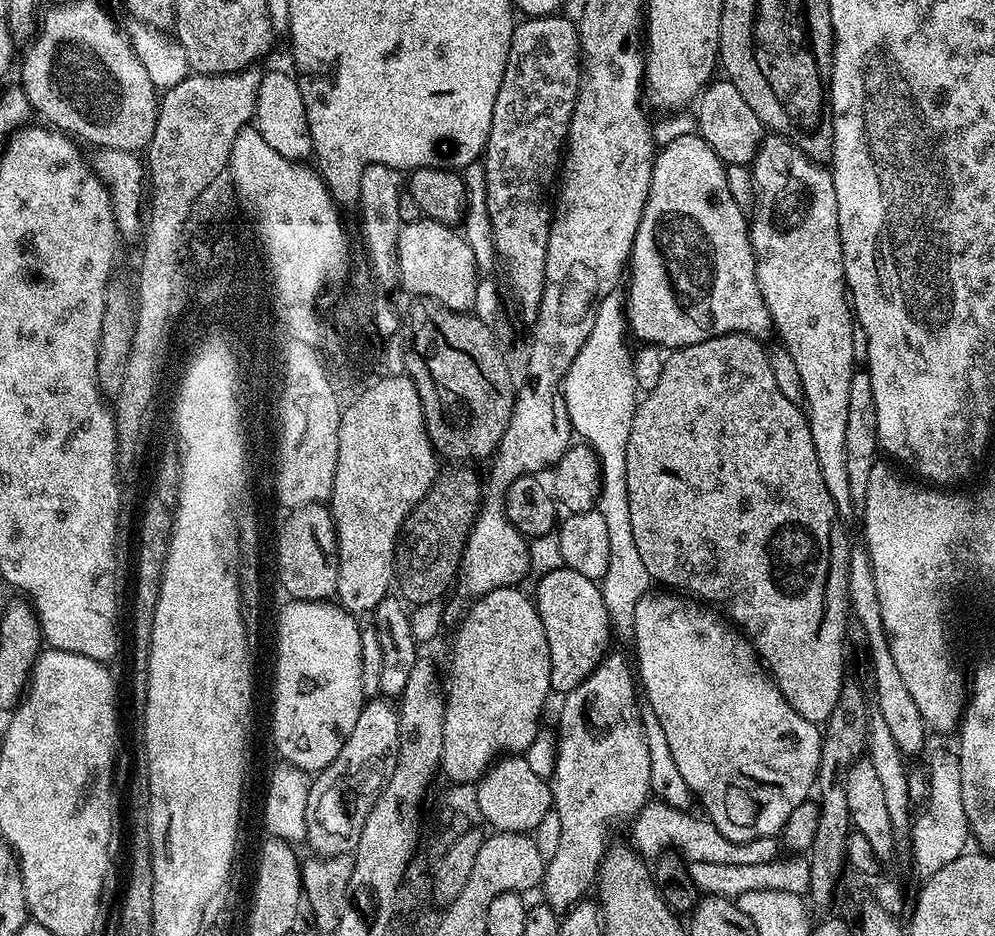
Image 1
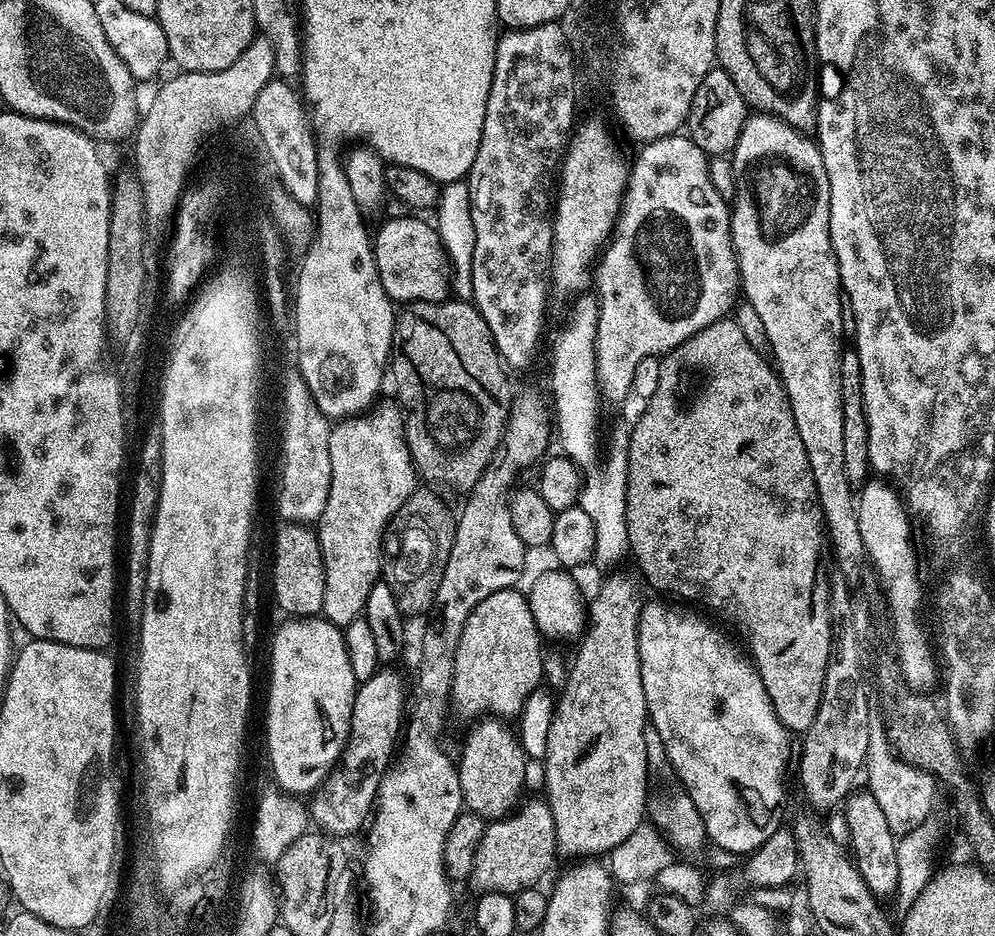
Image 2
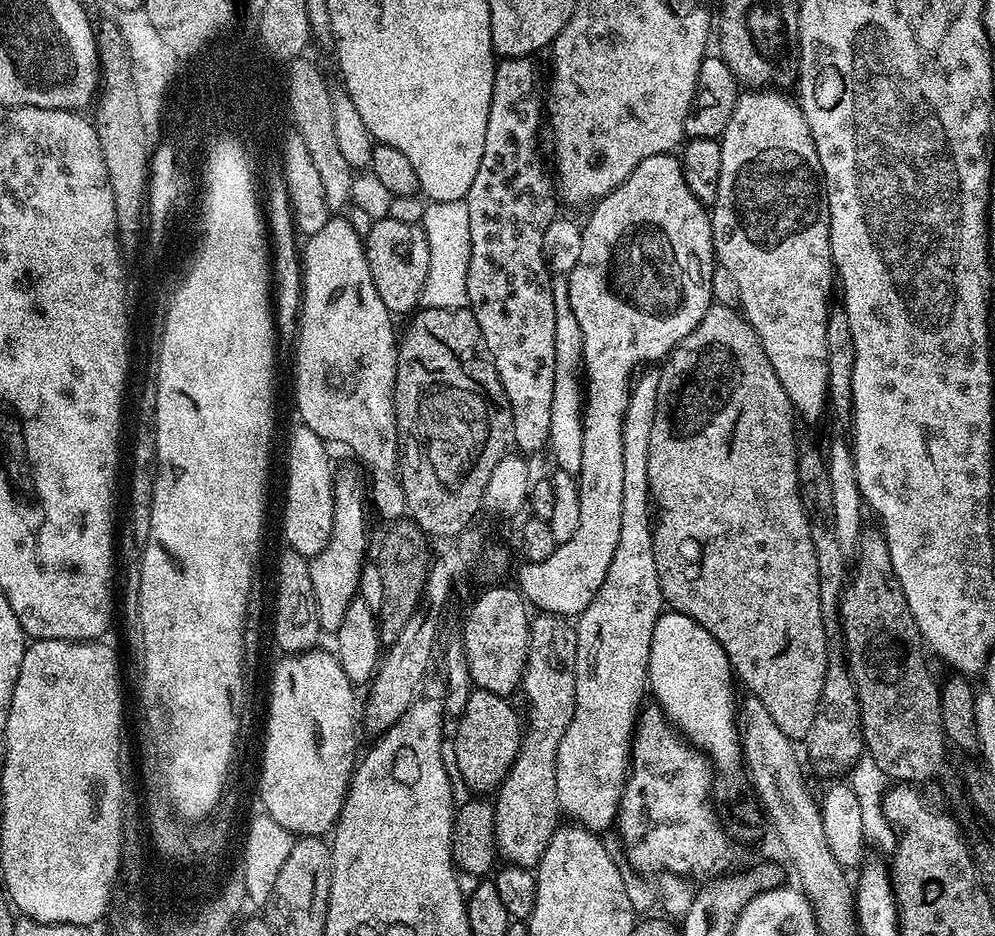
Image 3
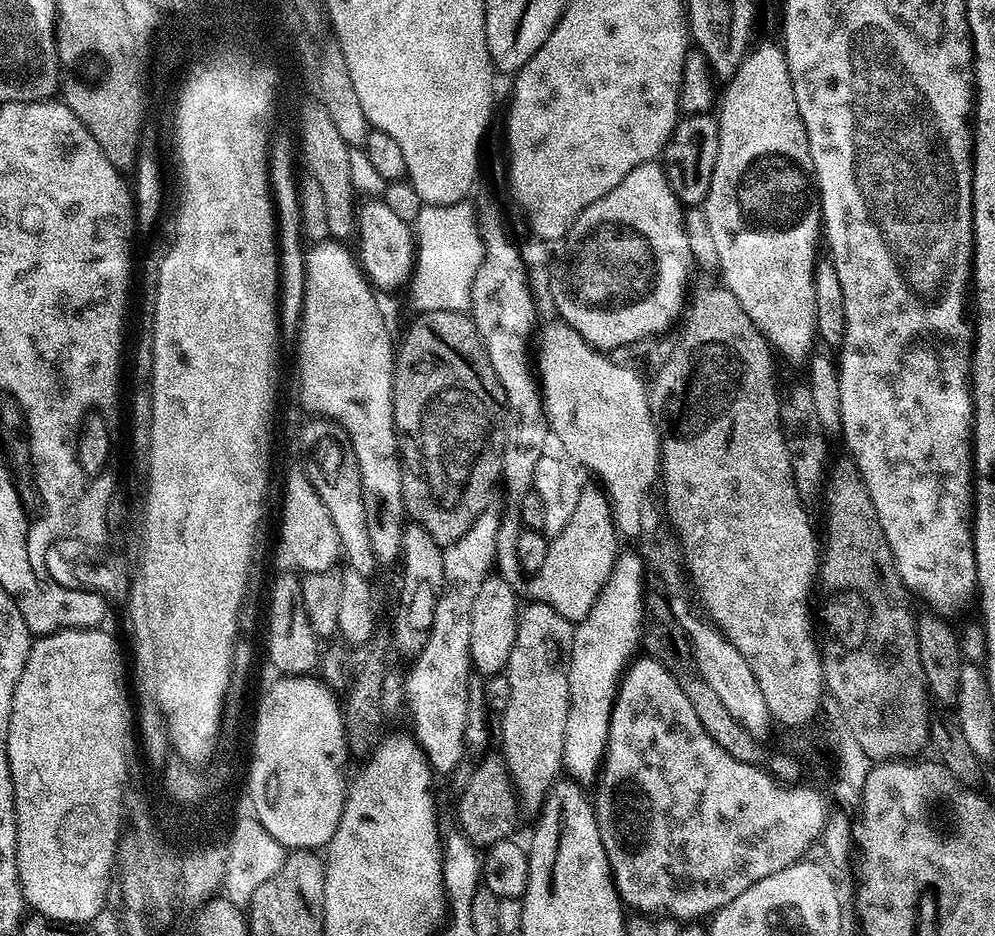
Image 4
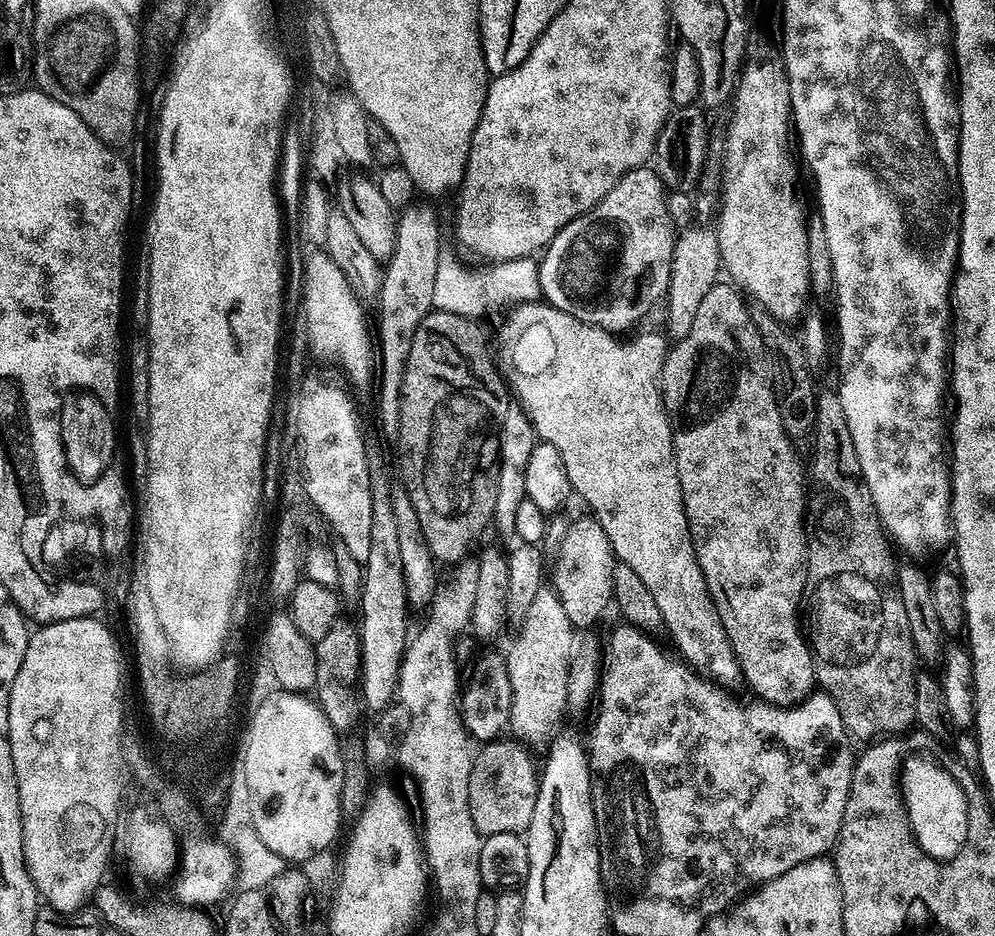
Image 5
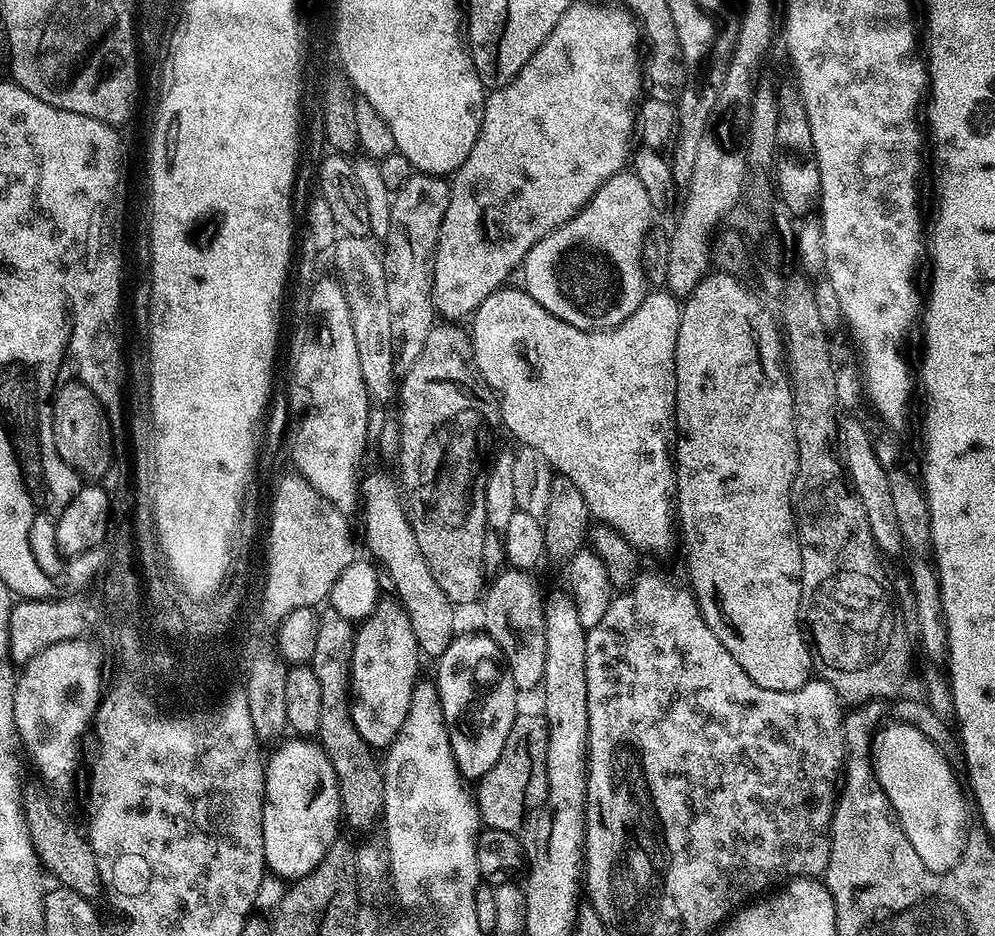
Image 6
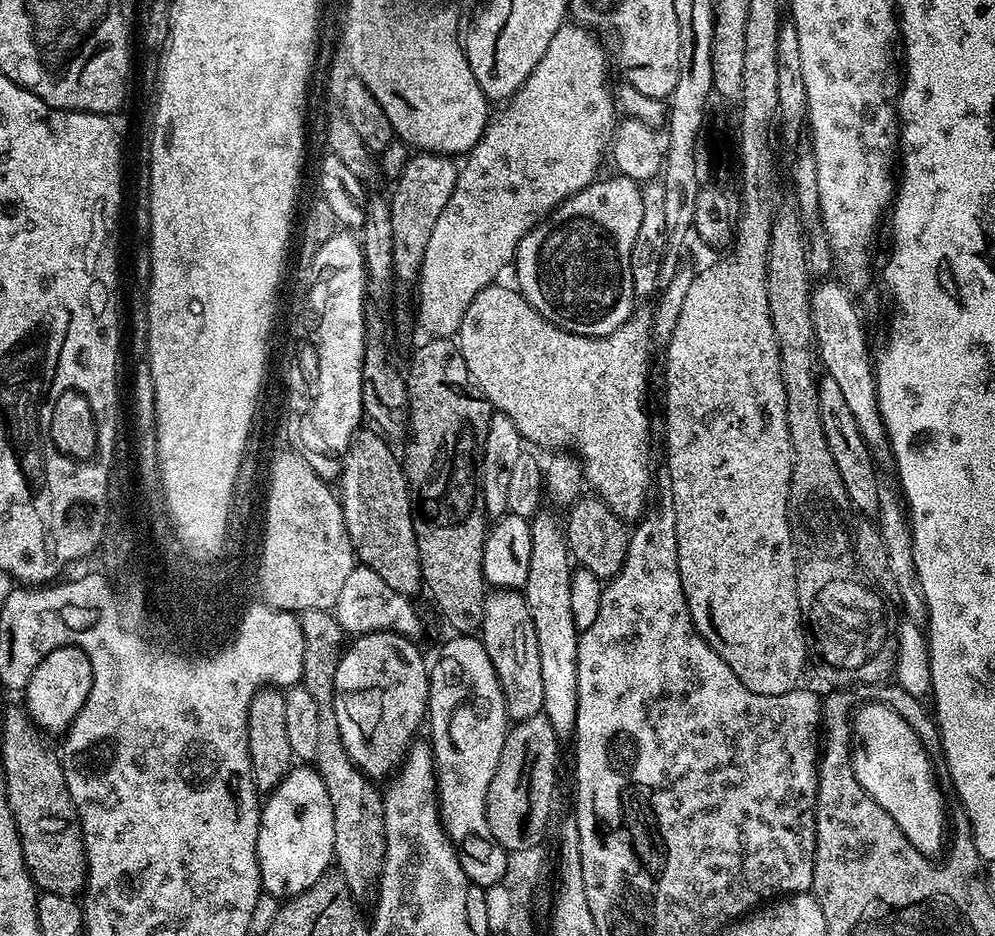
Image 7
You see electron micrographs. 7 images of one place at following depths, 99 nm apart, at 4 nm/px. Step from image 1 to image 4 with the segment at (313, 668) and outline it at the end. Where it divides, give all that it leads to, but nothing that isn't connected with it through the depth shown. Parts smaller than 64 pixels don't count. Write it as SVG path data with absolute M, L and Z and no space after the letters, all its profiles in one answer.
M288 678L288 684L280 684L280 688L276 688L276 692L272 692L272 696L268 696L268 700L264 700L264 708L260 708L260 725L258 725L258 738L256 739L256 765L250 766L250 794L252 800L256 800L256 808L258 810L258 822L262 822L264 829L270 834L270 838L274 838L285 850L292 850L292 848L312 848L308 850L320 850L328 845L330 838L334 834L334 830L338 830L338 822L342 818L342 810L344 809L344 798L346 795L346 776L344 780L344 767L350 764L350 757L347 748L347 738L344 733L344 713L342 711L341 703L336 702L333 691L324 683L323 679L318 679L313 683L312 680L304 680L299 678Z

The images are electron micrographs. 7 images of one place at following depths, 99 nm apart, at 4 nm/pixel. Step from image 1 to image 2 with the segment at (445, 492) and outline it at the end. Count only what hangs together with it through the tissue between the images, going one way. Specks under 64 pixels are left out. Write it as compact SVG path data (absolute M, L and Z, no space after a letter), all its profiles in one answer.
M419 487L392 515L381 544L381 575L390 586L398 608L406 618L428 611L435 605L456 525L453 517L438 502L433 502L427 487Z

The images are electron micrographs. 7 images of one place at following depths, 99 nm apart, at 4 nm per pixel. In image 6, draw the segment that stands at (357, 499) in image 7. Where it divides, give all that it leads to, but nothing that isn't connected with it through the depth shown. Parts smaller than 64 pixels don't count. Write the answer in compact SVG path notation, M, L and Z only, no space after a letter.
M365 475L362 480L362 512L363 508L364 540L372 551L371 559L381 569L384 567L388 571L396 590L395 599L410 618L410 626L421 653L425 657L440 657L446 646L450 646L453 636L457 635L457 609L452 600L442 594L442 586L434 582L434 574L430 574L430 566L426 566L426 558L422 558L422 550L418 550L418 538L414 538L414 530L404 517L406 508L398 493L397 483L388 476Z

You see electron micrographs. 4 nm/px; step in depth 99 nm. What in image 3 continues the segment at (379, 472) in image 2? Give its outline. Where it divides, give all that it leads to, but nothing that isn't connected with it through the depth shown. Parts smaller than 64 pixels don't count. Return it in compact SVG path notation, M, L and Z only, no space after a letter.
M344 468L335 473L332 481L332 534L325 548L317 554L315 566L311 567L310 582L314 582L314 602L318 602L318 622L328 634L335 634L338 626L342 626L342 614L346 614L346 606L357 599L360 575L366 563L364 555L368 552L368 516L364 513L366 480L361 469L356 468Z

